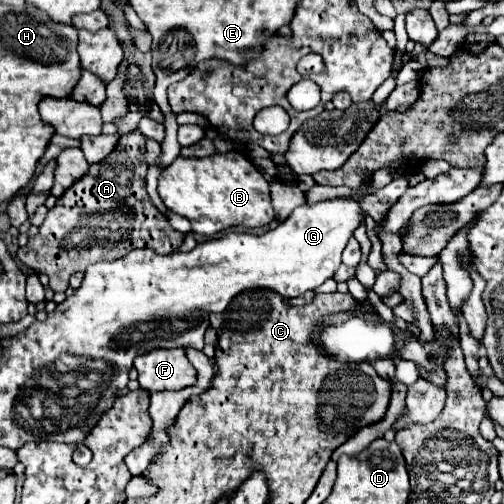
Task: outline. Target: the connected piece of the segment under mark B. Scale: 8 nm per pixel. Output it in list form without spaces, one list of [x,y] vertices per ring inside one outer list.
[[[236,151],[204,159],[176,157],[158,177],[158,195],[168,209],[192,223],[192,233],[202,237],[212,237],[236,225],[258,229],[270,225],[274,219],[268,181],[242,153]]]

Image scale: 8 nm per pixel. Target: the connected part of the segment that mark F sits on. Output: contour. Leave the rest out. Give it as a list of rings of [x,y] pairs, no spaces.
[[[152,349],[136,357],[134,367],[140,387],[150,393],[180,391],[196,383],[196,369],[184,349]]]

